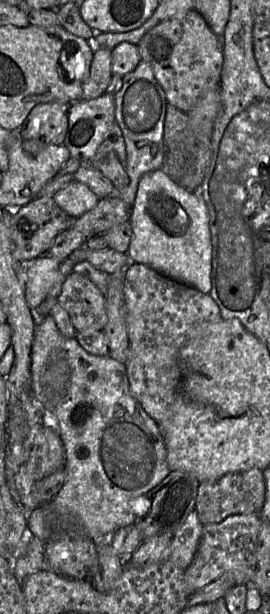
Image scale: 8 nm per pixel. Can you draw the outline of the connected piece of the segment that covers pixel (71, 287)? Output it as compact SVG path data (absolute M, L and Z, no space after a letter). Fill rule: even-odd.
M72 271L58 298L76 332L103 331L107 324L105 295L85 275Z

